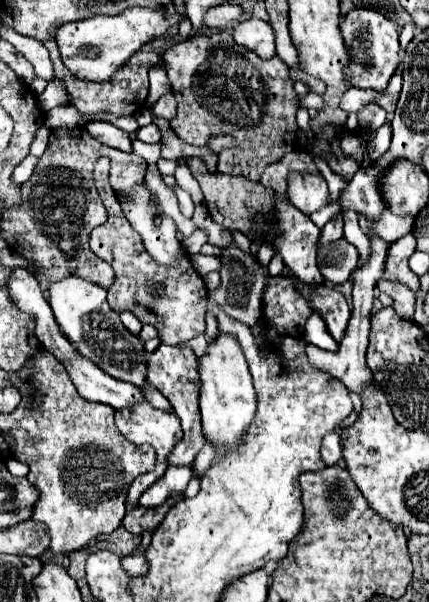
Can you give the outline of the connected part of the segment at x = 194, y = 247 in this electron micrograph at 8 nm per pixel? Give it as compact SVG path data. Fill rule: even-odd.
M198 229L189 238L184 238L182 241L182 246L190 254L199 253L202 245L207 243L207 235L204 231L199 231Z

